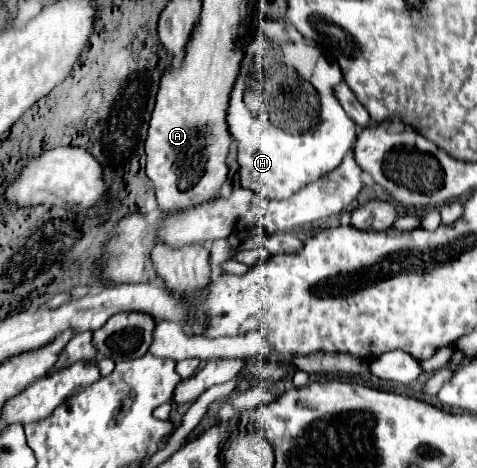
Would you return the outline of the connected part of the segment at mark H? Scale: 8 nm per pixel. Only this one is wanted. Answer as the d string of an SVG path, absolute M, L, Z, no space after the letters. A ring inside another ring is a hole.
M258 30L244 52L228 102L228 132L238 144L240 184L268 200L290 198L308 182L324 176L324 172L332 172L356 140L356 124L348 120L332 94L332 88L342 82L336 58L326 56L316 60L316 72L306 80L278 56L280 50L276 50L274 44L264 52L264 32ZM260 60L268 62L262 64ZM316 90L320 100L316 100ZM316 112L320 112L320 122L312 124ZM300 124L312 124L312 128L296 132Z

